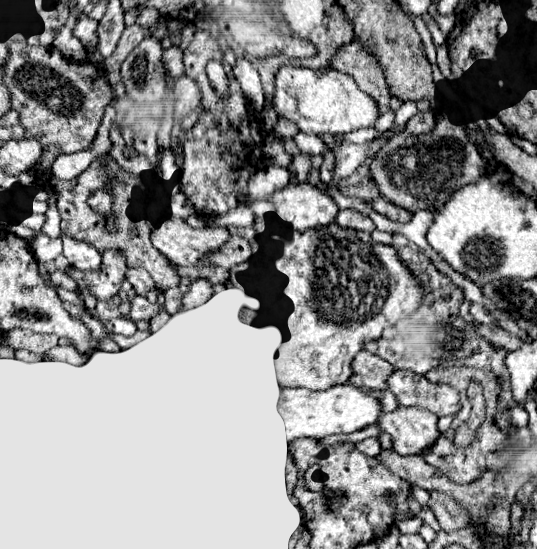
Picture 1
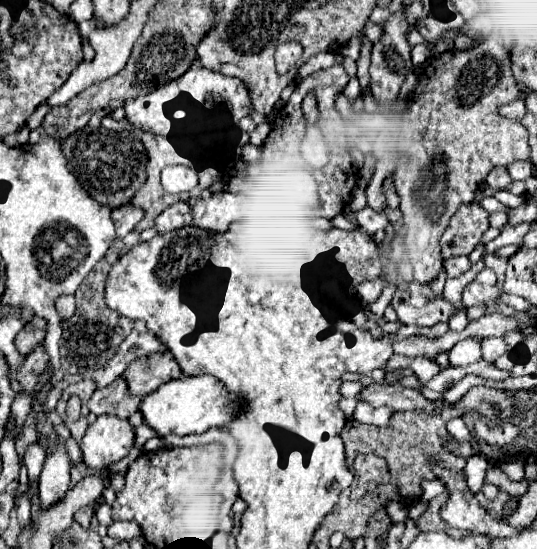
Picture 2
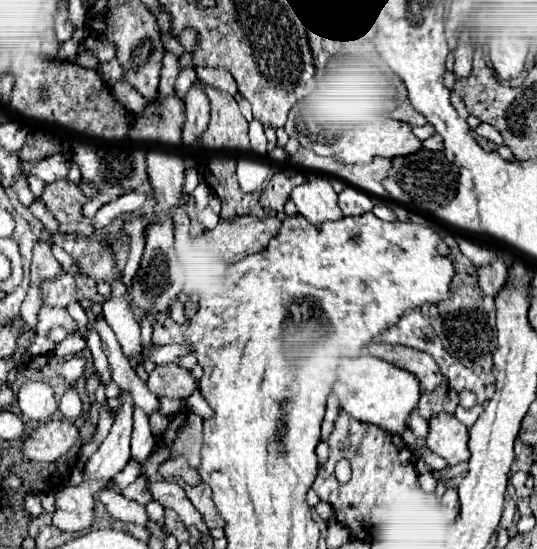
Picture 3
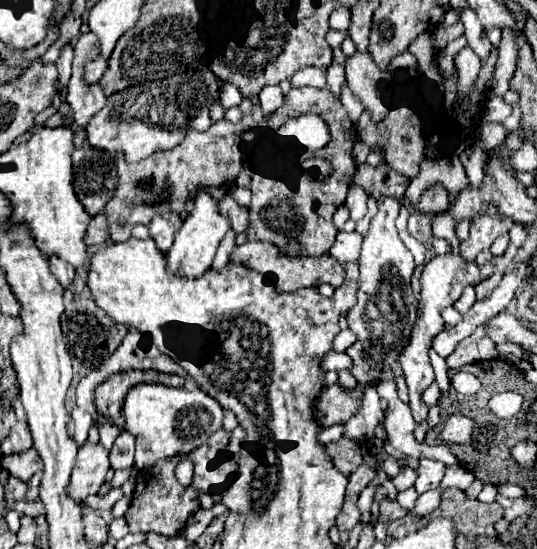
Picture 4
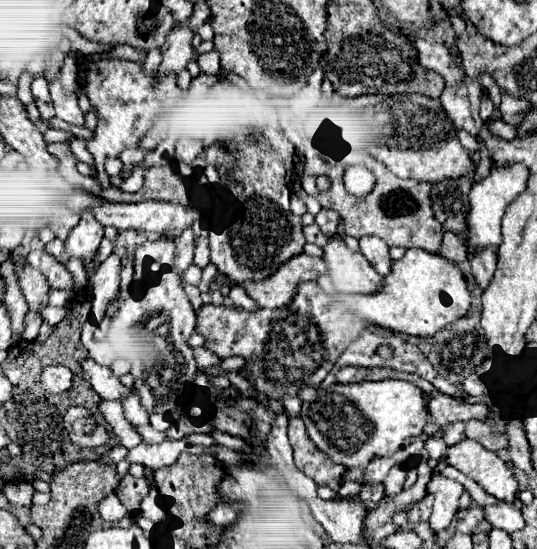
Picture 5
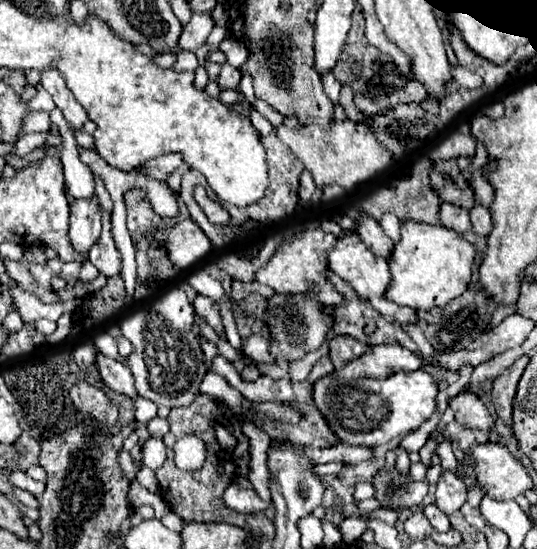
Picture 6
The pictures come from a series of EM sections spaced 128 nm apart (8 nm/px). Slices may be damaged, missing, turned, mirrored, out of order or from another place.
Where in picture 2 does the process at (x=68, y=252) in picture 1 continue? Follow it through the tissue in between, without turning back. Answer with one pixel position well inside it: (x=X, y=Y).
(x=455, y=267)

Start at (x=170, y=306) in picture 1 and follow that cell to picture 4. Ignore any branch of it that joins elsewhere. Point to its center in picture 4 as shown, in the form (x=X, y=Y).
(x=289, y=276)

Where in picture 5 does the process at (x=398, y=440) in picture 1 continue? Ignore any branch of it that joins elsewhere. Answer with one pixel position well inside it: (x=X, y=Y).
(x=481, y=465)

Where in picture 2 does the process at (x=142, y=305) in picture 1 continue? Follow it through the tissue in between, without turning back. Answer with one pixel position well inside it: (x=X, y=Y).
(x=440, y=311)

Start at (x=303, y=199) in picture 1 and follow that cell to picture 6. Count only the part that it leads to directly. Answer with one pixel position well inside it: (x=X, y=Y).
(x=356, y=266)

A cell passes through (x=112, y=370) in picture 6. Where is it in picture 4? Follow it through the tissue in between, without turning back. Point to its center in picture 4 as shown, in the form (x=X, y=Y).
(x=467, y=353)

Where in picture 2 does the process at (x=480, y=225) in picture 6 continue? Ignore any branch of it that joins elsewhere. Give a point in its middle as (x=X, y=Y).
(x=66, y=305)

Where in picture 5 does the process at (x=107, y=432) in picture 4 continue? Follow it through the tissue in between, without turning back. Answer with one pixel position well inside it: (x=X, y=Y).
(x=435, y=447)

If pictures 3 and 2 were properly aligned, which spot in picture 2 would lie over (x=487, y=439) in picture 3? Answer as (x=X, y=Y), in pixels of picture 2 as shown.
(x=56, y=448)

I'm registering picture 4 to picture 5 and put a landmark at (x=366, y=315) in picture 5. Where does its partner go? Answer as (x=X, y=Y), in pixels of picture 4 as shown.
(x=167, y=314)

